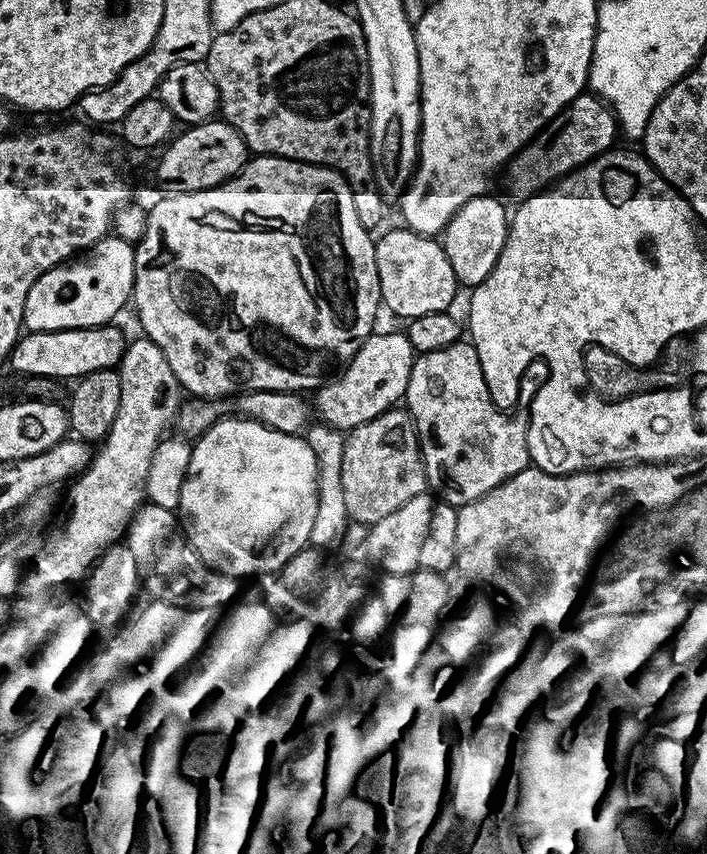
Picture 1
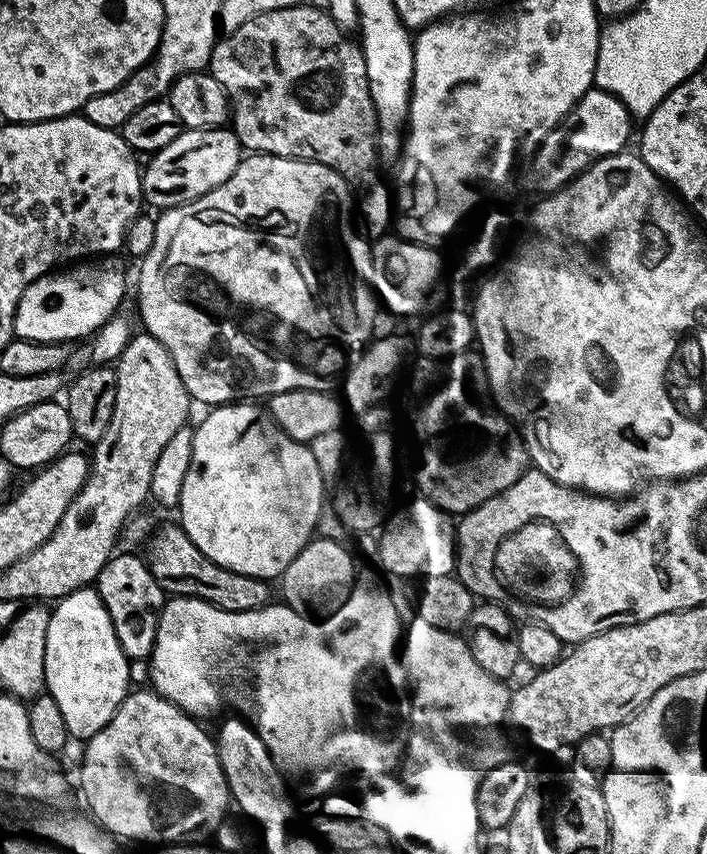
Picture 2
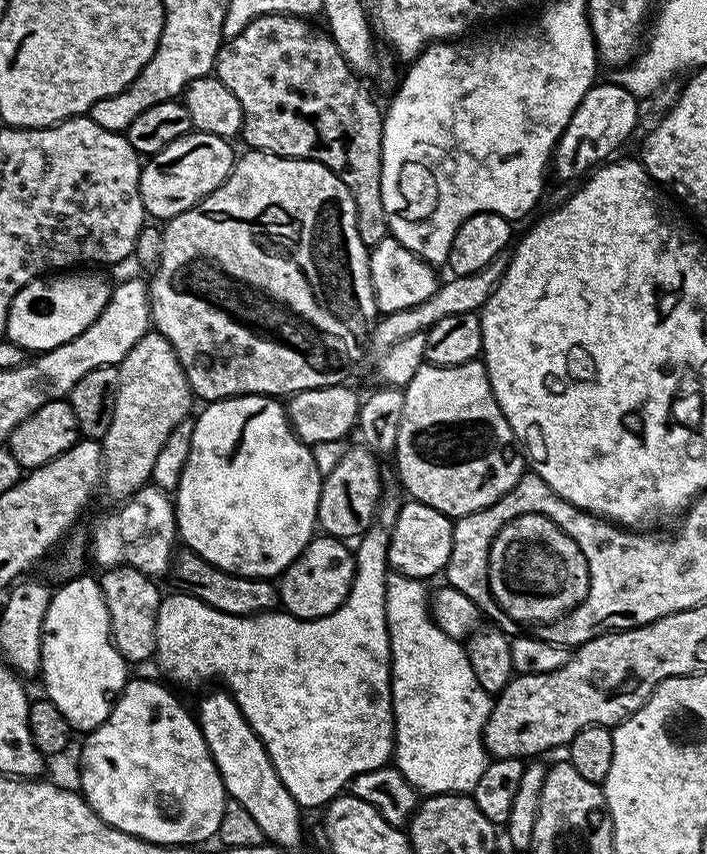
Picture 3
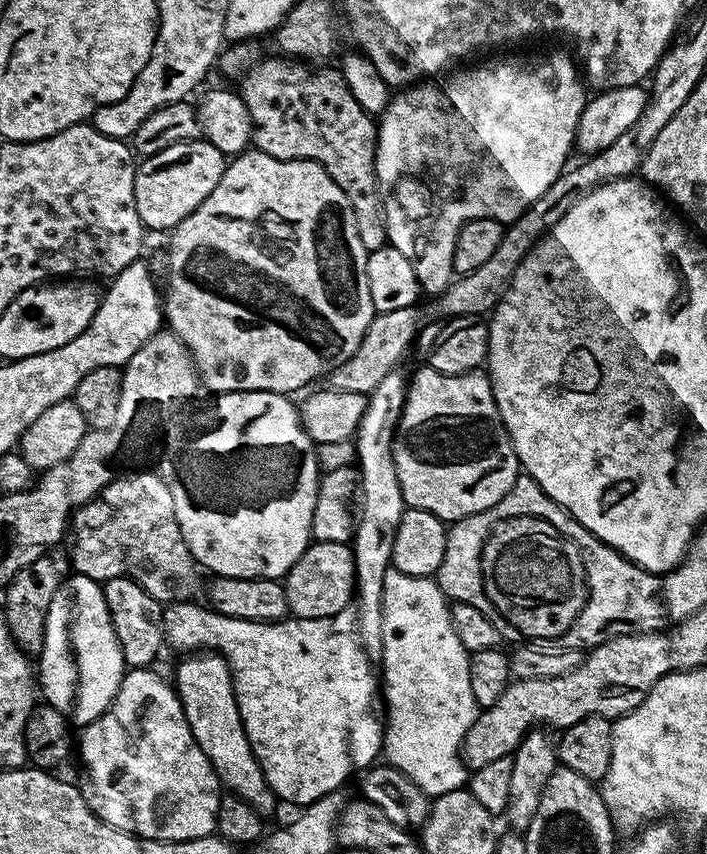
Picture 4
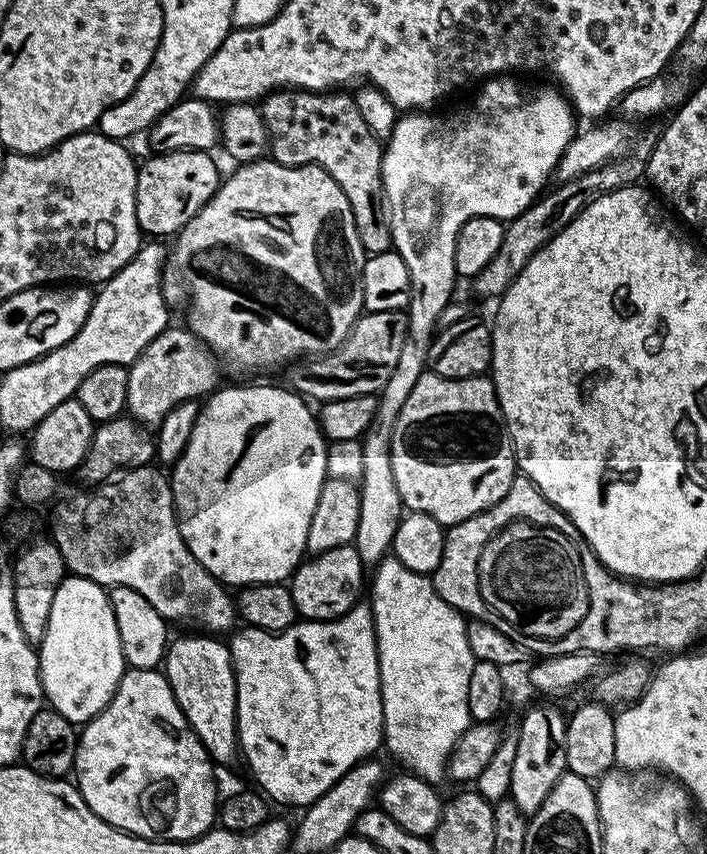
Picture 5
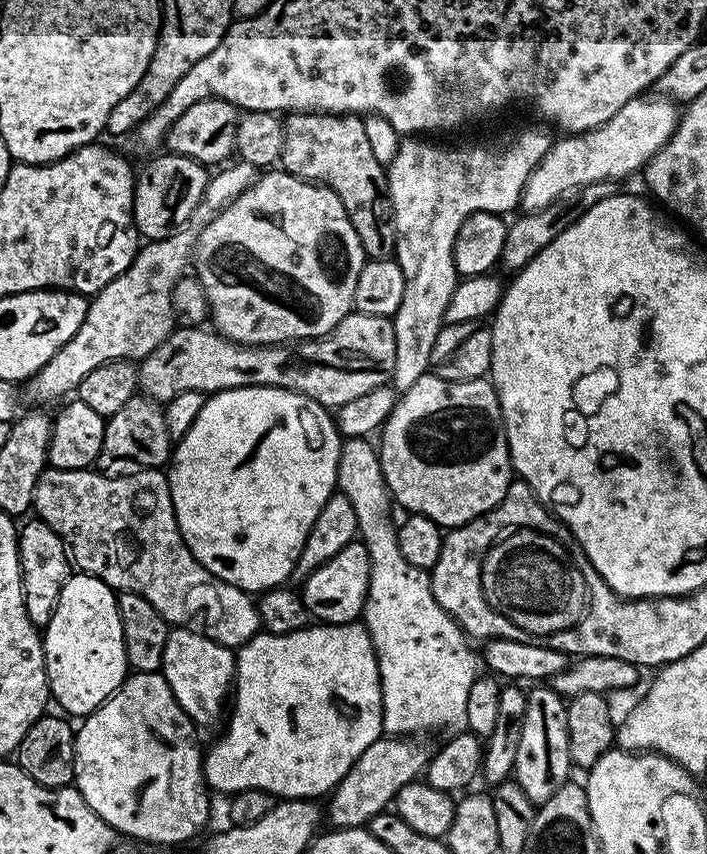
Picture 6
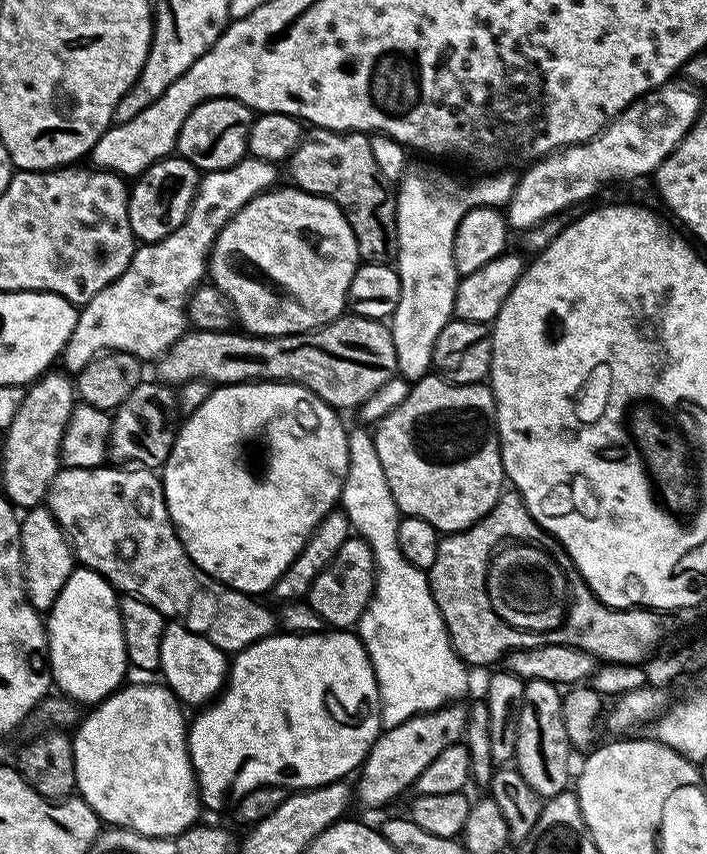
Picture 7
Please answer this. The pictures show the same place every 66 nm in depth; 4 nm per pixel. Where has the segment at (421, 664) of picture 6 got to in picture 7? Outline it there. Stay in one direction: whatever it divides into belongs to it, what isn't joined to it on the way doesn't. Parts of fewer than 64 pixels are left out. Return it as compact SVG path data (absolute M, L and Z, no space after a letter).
M353 427L348 434L348 469L344 475L338 504L347 514L355 535L365 540L374 554L376 585L372 591L372 601L360 616L358 635L372 659L372 669L378 682L381 725L393 728L421 712L432 712L436 708L443 708L445 704L459 701L460 695L468 688L470 668L452 648L448 627L444 624L438 602L434 602L434 594L428 585L427 571L406 562L402 546L398 546L398 526L402 513L394 502L394 494L390 494L390 482L386 482L386 473L382 471L375 435L367 427L359 427Z

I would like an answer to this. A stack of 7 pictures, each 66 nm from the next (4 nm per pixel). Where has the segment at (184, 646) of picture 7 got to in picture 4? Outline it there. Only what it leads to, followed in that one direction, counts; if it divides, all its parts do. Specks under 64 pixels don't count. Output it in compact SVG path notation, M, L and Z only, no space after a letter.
M188 654L176 668L174 687L180 705L186 714L186 722L202 750L208 755L221 785L228 784L235 795L242 797L251 808L261 814L272 812L278 805L278 797L264 777L262 766L250 746L250 738L240 717L236 701L236 687L232 684L232 671L219 654Z

